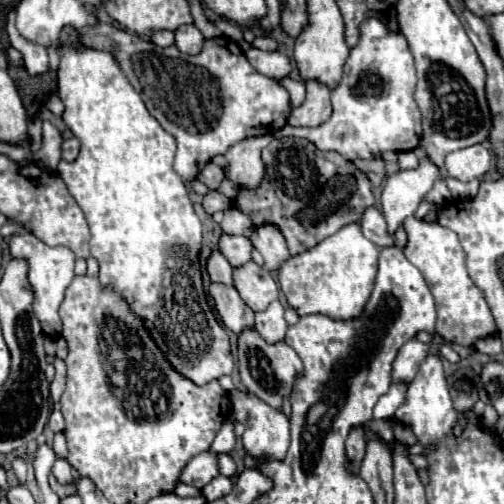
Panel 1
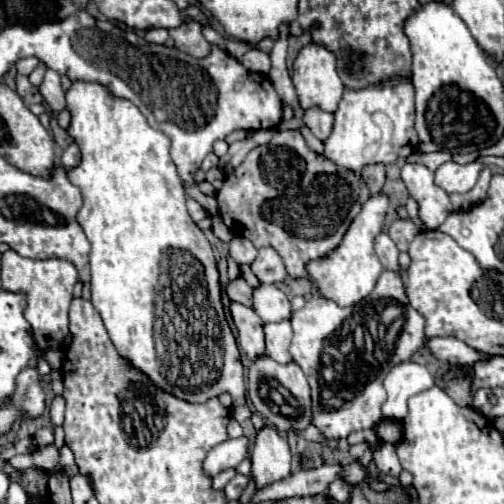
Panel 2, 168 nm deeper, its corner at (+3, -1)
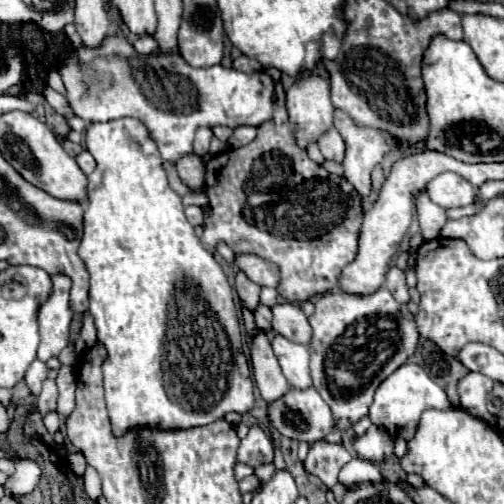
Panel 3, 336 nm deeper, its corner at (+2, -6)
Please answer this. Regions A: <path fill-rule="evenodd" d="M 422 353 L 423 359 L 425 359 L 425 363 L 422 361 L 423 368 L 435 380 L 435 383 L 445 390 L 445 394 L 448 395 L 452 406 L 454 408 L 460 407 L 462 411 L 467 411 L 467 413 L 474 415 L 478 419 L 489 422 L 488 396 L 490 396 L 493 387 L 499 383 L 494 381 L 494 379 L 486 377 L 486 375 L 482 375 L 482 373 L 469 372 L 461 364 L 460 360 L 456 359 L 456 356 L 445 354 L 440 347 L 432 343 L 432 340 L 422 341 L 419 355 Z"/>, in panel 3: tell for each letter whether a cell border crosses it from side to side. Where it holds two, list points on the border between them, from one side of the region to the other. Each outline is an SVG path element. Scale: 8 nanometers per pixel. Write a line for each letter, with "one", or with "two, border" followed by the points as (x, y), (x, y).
A: two, border (470, 372), (457, 384), (459, 406)

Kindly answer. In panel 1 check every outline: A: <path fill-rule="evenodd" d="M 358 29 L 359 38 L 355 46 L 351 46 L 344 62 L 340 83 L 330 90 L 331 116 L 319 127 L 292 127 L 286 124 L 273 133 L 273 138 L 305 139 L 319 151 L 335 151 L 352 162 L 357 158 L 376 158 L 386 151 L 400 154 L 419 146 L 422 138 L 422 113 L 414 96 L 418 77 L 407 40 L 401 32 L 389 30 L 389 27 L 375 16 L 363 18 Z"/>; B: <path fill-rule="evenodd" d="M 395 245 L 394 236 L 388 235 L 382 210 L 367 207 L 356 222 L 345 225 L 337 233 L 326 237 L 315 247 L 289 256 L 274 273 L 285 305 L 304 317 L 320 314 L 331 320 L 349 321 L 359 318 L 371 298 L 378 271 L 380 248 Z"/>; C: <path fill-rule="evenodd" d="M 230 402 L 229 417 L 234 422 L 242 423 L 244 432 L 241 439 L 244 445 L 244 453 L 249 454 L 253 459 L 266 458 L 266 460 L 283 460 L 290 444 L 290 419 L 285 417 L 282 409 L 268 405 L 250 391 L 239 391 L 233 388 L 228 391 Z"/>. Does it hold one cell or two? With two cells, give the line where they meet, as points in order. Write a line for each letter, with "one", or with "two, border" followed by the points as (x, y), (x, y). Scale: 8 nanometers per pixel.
A: one
B: two, border (357, 222), (361, 233), (379, 248)
C: one

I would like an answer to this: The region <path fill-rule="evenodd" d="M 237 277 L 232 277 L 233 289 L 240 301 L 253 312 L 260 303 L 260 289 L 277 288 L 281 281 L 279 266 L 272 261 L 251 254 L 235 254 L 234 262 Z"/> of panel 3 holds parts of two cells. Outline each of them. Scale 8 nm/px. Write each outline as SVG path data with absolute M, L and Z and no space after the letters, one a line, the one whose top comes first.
M235 254L235 269L243 271L248 279L260 287L277 288L281 281L279 266L272 261L251 254Z
M235 271L237 277L232 277L233 289L236 290L240 297L240 301L253 312L253 309L257 307L257 304L260 303L260 287L256 283L253 283L251 279L248 279L247 275L243 271Z

